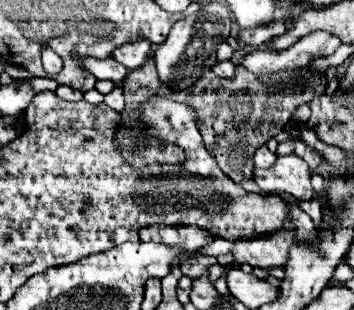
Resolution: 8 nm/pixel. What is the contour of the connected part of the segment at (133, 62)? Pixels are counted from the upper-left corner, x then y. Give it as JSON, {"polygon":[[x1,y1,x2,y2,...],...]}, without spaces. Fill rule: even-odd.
{"polygon":[[134,41,128,45,120,45,112,51,112,57,122,63,126,69,138,69,146,63,148,59,148,51,152,49,152,45,148,41]]}

